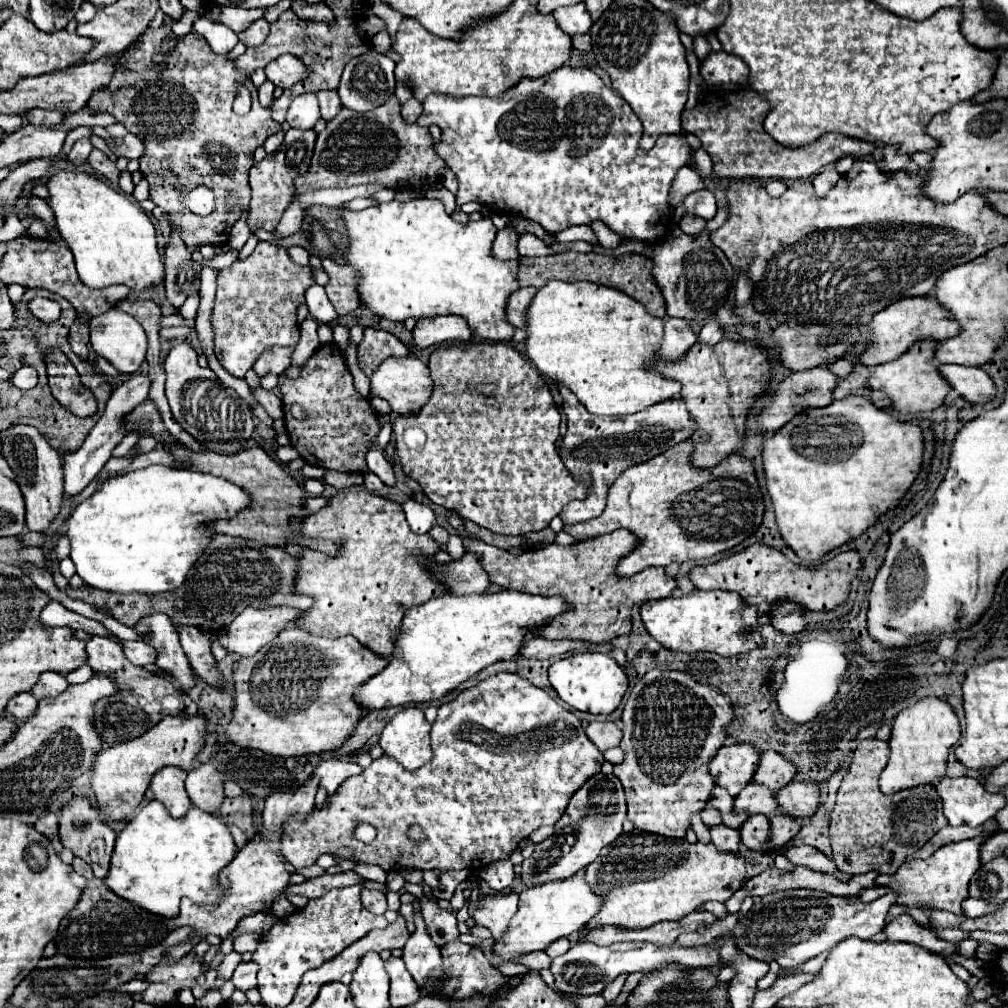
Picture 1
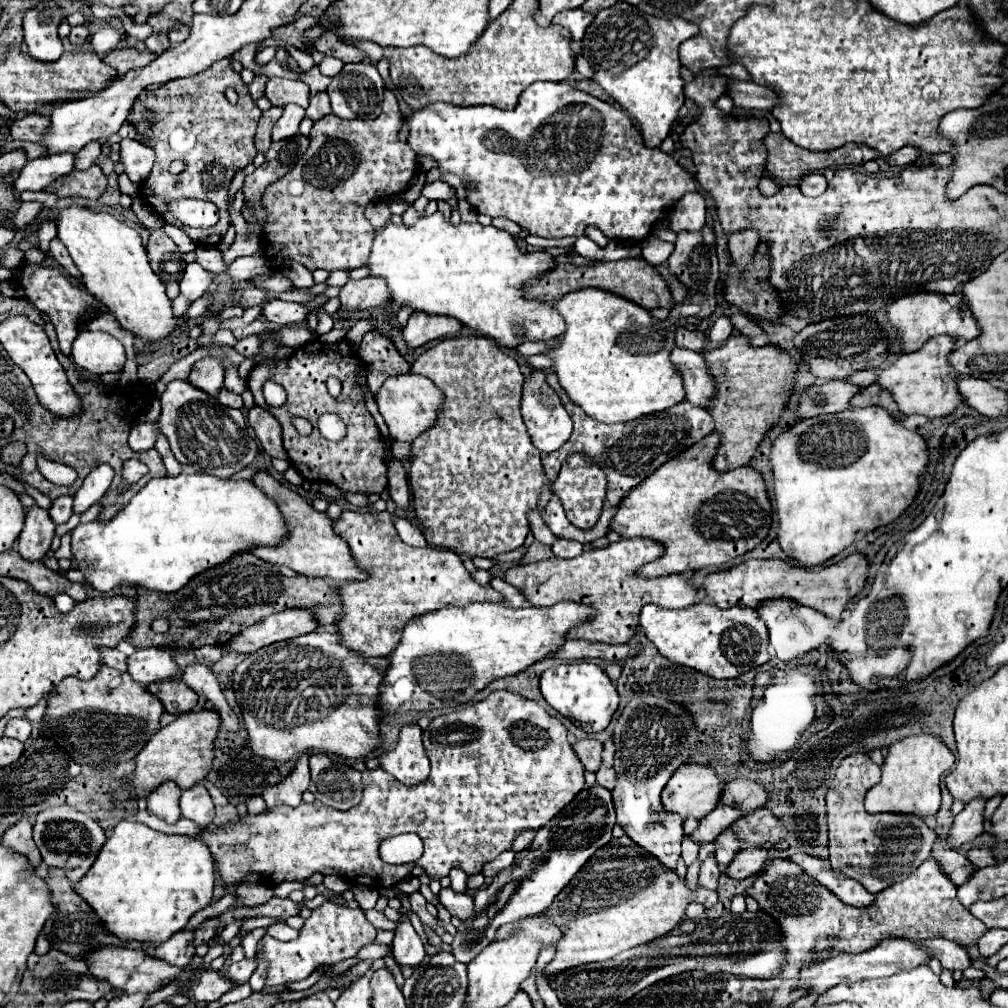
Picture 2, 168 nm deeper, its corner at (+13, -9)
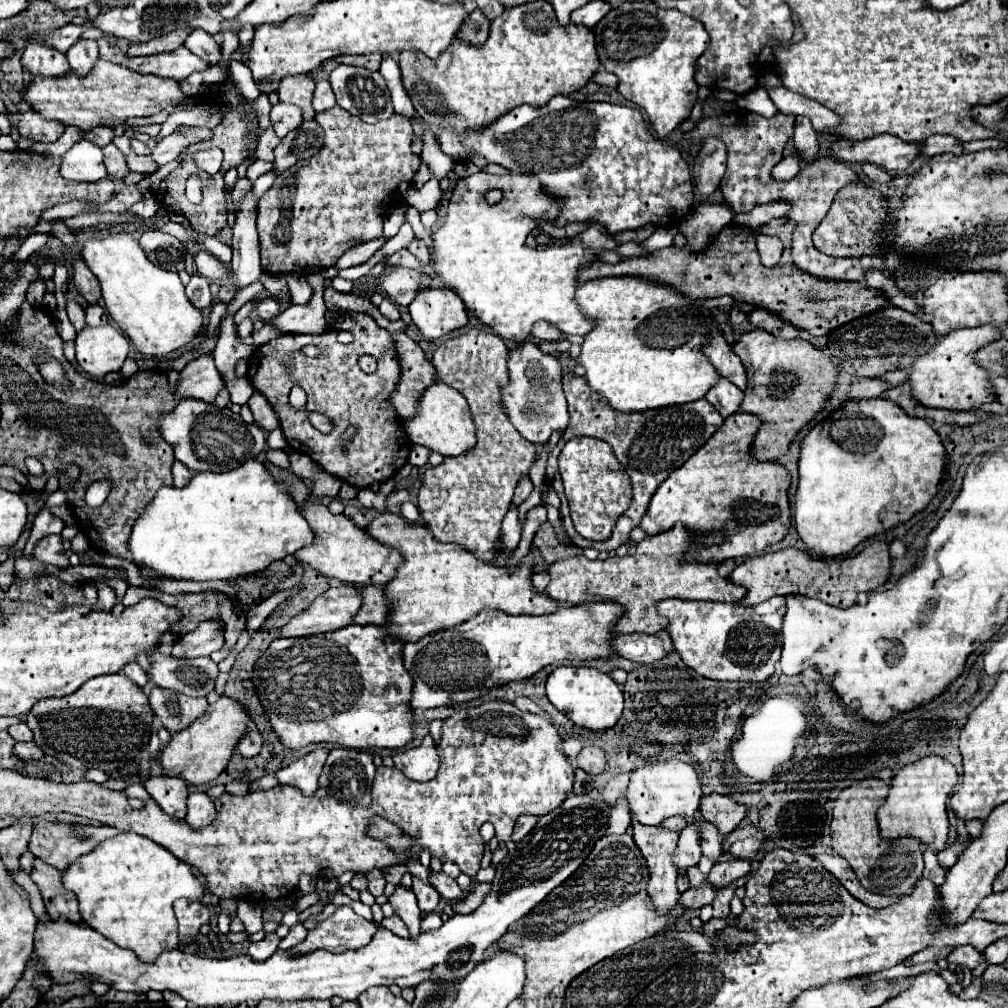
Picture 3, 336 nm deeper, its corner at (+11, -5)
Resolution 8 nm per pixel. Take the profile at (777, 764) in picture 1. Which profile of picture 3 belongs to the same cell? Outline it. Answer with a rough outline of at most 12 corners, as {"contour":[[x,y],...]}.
{"contour":[[707,794],[699,812],[729,834],[747,816],[747,806],[729,794]]}

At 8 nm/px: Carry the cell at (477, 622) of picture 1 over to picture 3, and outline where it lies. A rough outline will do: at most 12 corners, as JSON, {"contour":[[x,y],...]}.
{"contour":[[615,602],[485,608],[403,646],[411,708],[613,656]]}

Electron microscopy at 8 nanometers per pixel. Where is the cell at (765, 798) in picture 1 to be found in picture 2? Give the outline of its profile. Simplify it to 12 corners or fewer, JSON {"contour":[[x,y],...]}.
{"contour":[[719,804],[699,820],[691,838],[713,842],[717,834],[741,818],[741,812]]}

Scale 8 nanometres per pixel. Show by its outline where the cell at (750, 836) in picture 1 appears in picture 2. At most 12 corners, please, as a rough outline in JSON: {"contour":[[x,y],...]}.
{"contour":[[727,828],[715,838],[713,856],[725,868],[741,844]]}

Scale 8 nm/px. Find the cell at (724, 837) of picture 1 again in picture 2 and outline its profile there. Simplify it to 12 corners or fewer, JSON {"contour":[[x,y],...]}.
{"contour":[[713,856],[701,864],[699,886],[717,890],[719,868]]}

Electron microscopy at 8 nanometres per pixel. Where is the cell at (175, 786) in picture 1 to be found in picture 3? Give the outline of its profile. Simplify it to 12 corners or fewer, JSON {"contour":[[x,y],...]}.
{"contour":[[157,776],[145,790],[175,818],[187,814],[187,784],[183,778]]}

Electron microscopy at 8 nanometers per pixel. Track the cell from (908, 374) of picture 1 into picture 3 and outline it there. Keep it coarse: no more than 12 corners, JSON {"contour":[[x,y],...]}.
{"contour":[[991,326],[957,328],[913,360],[911,398],[975,410],[995,396],[975,352]]}

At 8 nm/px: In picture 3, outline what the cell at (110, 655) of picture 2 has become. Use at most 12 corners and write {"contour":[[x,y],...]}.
{"contour":[[137,662],[125,664],[123,674],[145,686],[147,674]]}

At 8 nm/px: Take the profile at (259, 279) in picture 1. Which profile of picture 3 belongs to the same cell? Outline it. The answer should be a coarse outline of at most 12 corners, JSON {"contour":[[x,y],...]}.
{"contour":[[211,352],[181,370],[175,398],[215,402],[223,378]]}

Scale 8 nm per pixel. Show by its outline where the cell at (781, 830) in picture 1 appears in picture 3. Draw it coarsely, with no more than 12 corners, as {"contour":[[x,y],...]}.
{"contour":[[749,860],[715,862],[707,880],[731,884],[751,872]]}

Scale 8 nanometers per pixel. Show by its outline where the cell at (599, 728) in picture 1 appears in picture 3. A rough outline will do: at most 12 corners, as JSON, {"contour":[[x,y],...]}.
{"contour":[[583,746],[577,766],[587,774],[605,770],[605,750]]}

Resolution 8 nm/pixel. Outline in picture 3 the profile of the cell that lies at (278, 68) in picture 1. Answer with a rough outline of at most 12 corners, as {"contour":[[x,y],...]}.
{"contour":[[287,76],[279,82],[279,102],[303,108],[313,120],[313,78]]}

